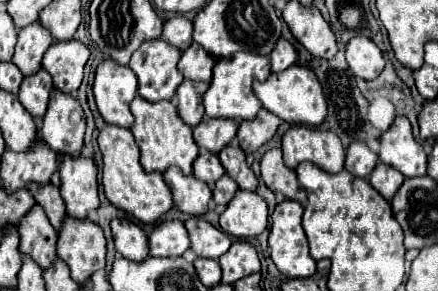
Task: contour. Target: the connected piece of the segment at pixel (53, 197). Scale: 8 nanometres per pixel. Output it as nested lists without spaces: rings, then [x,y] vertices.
[[[29,183],[29,191],[35,197],[35,201],[45,209],[51,225],[55,229],[59,229],[63,217],[67,215],[59,187],[55,187],[53,183],[47,183],[47,185],[41,185],[41,187],[37,187],[37,183]]]

